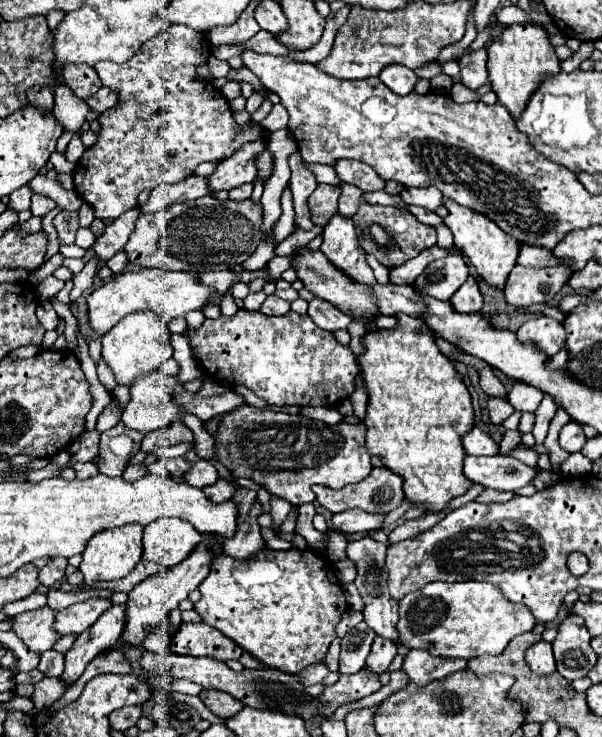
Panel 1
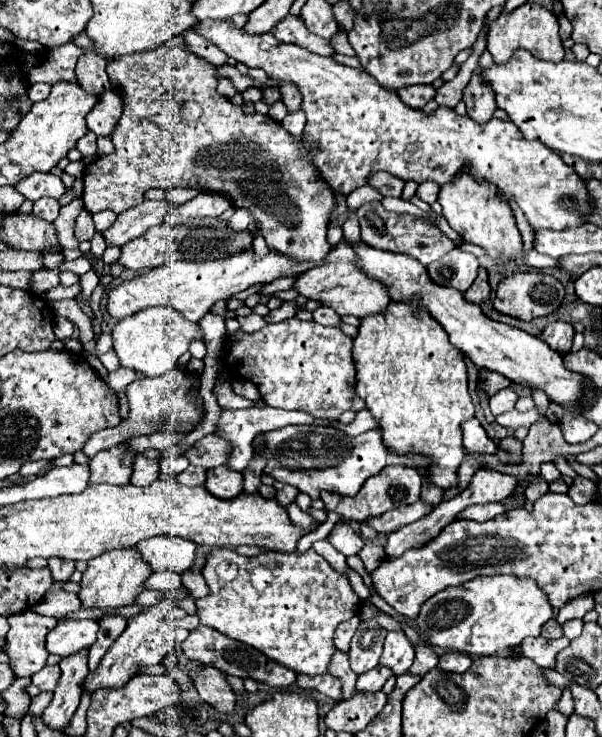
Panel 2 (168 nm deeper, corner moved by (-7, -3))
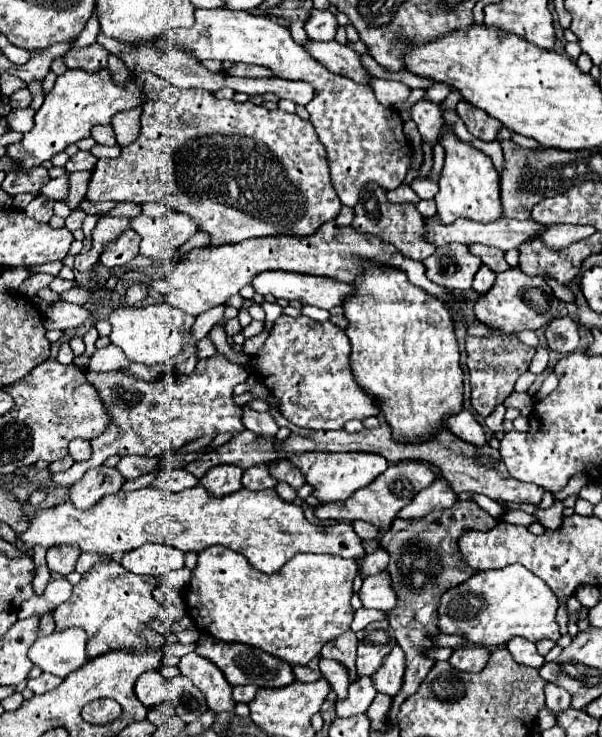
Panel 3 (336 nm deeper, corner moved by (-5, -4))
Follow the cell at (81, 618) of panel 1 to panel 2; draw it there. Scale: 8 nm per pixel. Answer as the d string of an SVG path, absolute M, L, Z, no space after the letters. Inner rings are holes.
M61 620L49 634L45 648L61 658L89 650L95 644L99 624L95 620Z

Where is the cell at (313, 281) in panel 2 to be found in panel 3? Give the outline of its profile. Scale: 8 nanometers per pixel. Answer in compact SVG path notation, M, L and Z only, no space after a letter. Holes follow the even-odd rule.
M265 271L251 283L257 293L273 295L275 299L299 301L301 305L315 305L321 309L333 309L355 293L353 285L341 283L331 277L295 275L289 271Z

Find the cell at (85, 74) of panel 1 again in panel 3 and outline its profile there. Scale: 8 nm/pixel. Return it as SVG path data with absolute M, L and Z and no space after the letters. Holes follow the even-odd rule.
M99 43L87 45L83 49L71 49L63 55L65 65L69 69L81 69L87 73L97 73L107 67L107 49L101 47Z

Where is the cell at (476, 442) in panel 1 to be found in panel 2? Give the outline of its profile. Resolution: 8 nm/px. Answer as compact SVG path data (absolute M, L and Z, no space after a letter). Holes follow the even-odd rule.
M469 418L461 424L463 428L463 446L465 450L471 452L483 452L483 454L493 454L497 450L495 442L487 436L483 426L479 424L477 418Z

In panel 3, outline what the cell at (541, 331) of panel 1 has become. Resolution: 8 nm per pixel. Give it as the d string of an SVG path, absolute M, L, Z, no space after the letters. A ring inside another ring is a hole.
M569 317L553 319L545 329L549 349L553 349L557 353L575 351L577 343L579 343L579 333L577 331L579 331L579 325L573 319L569 319Z

